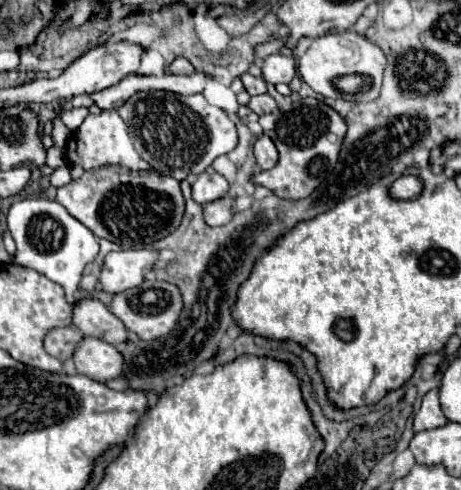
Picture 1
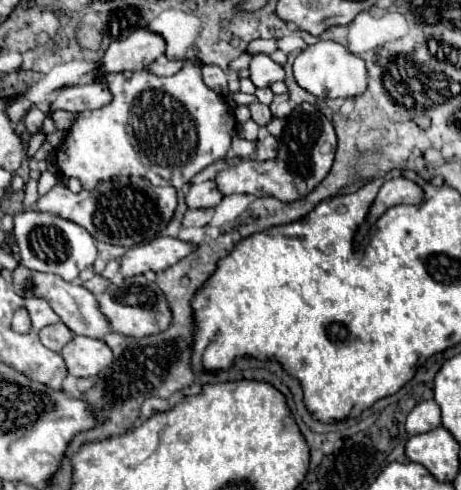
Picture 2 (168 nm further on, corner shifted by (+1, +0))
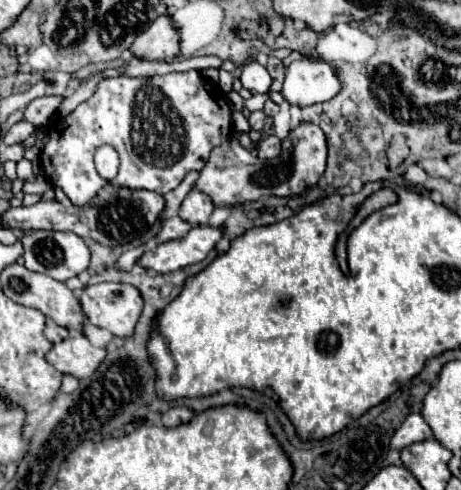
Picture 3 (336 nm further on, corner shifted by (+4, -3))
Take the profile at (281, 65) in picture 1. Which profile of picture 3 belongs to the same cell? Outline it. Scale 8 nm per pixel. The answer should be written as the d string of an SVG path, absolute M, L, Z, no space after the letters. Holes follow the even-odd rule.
M252 61L244 67L242 75L240 75L240 81L242 85L252 93L252 95L258 95L258 93L268 93L270 91L270 85L272 85L272 77L270 73L266 71L264 65L260 65L258 61Z

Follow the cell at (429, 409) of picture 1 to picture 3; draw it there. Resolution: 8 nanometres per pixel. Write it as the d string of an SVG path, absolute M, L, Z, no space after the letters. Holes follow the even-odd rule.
M412 413L412 415L406 417L402 427L394 433L390 447L392 449L404 449L412 443L426 441L426 439L432 439L432 437L434 437L434 433L432 433L430 425L424 421L424 417L420 413Z

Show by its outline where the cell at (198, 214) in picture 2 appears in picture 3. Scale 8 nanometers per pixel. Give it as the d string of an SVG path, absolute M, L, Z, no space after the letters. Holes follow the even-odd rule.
M170 217L164 221L162 231L158 233L158 241L170 241L170 239L180 239L184 237L194 225L190 225L188 221L182 221L180 217Z

